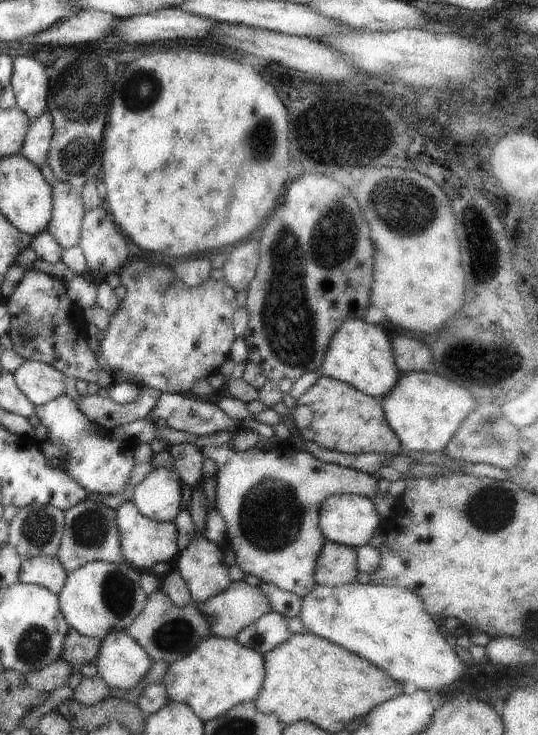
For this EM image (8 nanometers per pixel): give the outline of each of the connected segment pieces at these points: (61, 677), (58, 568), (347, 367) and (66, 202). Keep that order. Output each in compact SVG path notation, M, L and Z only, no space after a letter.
M60 659L48 666L44 666L38 672L31 672L25 675L25 682L34 691L51 693L56 688L60 688L65 684L74 671L74 667L67 660Z
M36 556L25 559L20 572L18 572L20 582L46 587L57 595L62 592L66 578L68 578L68 572L58 562L57 557L52 556Z
M346 318L340 322L338 330L334 332L328 344L320 372L325 377L345 382L368 396L378 398L386 396L398 384L401 374L394 362L391 337L388 332L382 324L368 324L362 318Z
M70 184L53 185L53 212L46 231L62 249L70 249L80 243L85 210L80 192Z

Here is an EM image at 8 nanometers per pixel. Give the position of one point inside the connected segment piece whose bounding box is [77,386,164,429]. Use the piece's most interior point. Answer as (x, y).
(98, 408)

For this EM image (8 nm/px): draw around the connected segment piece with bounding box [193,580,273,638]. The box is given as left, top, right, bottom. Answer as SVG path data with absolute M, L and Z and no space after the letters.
M231 581L230 586L217 594L216 596L202 602L202 604L193 604L196 610L200 610L204 614L204 618L208 620L210 626L210 634L220 638L235 638L235 636L252 622L256 622L258 618L262 618L266 612L273 610L270 600L266 598L266 594L260 588L246 583L246 581Z

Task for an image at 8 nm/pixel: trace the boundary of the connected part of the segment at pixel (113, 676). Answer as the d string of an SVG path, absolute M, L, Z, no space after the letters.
M125 631L108 632L94 658L98 675L110 688L138 690L145 685L143 679L153 660L148 652Z

